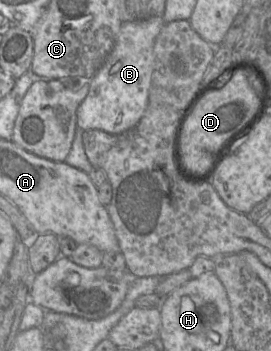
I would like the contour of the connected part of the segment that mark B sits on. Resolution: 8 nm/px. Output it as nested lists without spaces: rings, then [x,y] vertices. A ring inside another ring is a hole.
[[[163,16],[122,24],[111,53],[89,81],[88,94],[77,108],[77,128],[122,134],[138,124],[149,105],[155,65],[154,44],[164,25]]]

